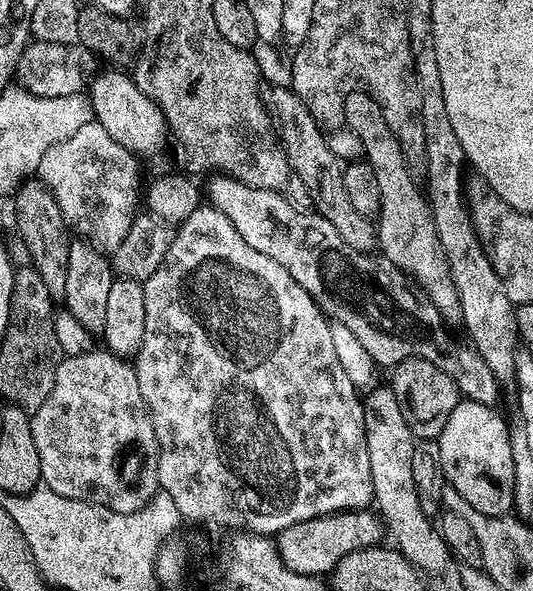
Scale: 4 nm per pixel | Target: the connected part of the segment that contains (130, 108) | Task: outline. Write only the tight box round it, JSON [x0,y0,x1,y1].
[89,70,169,158]

